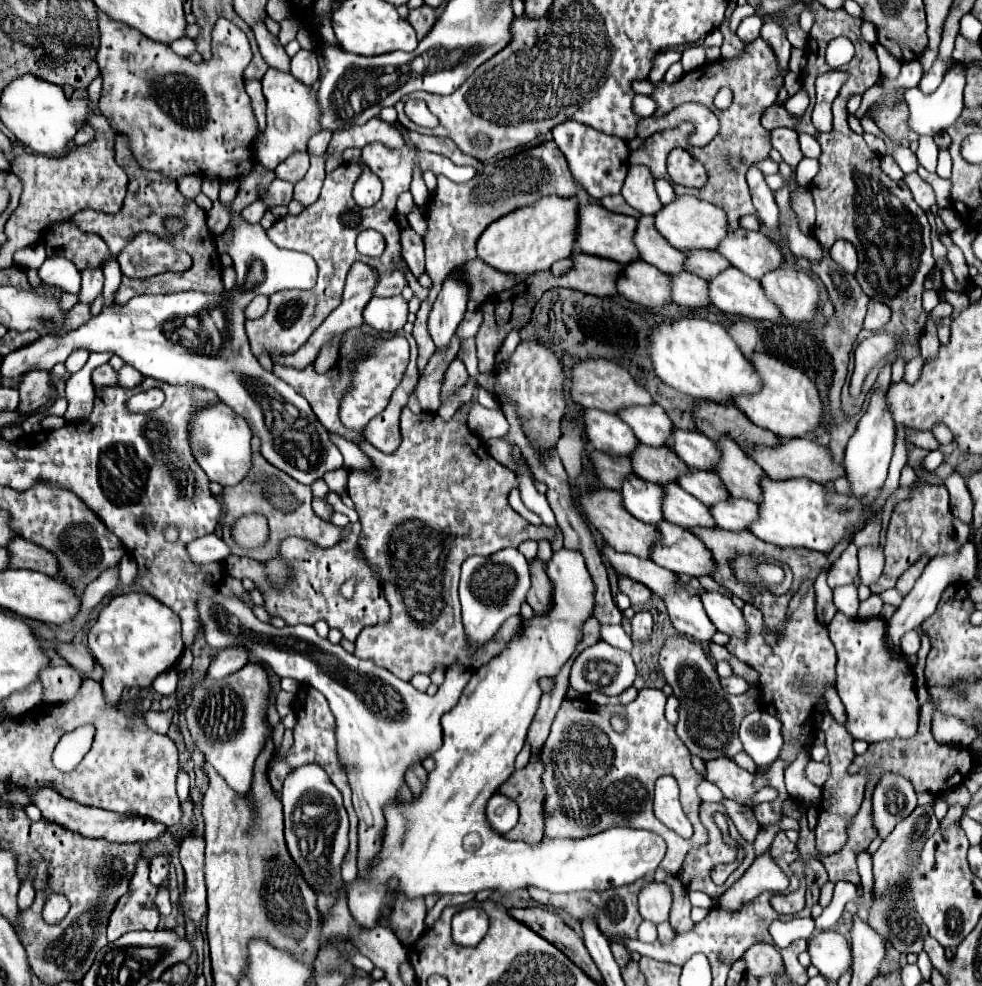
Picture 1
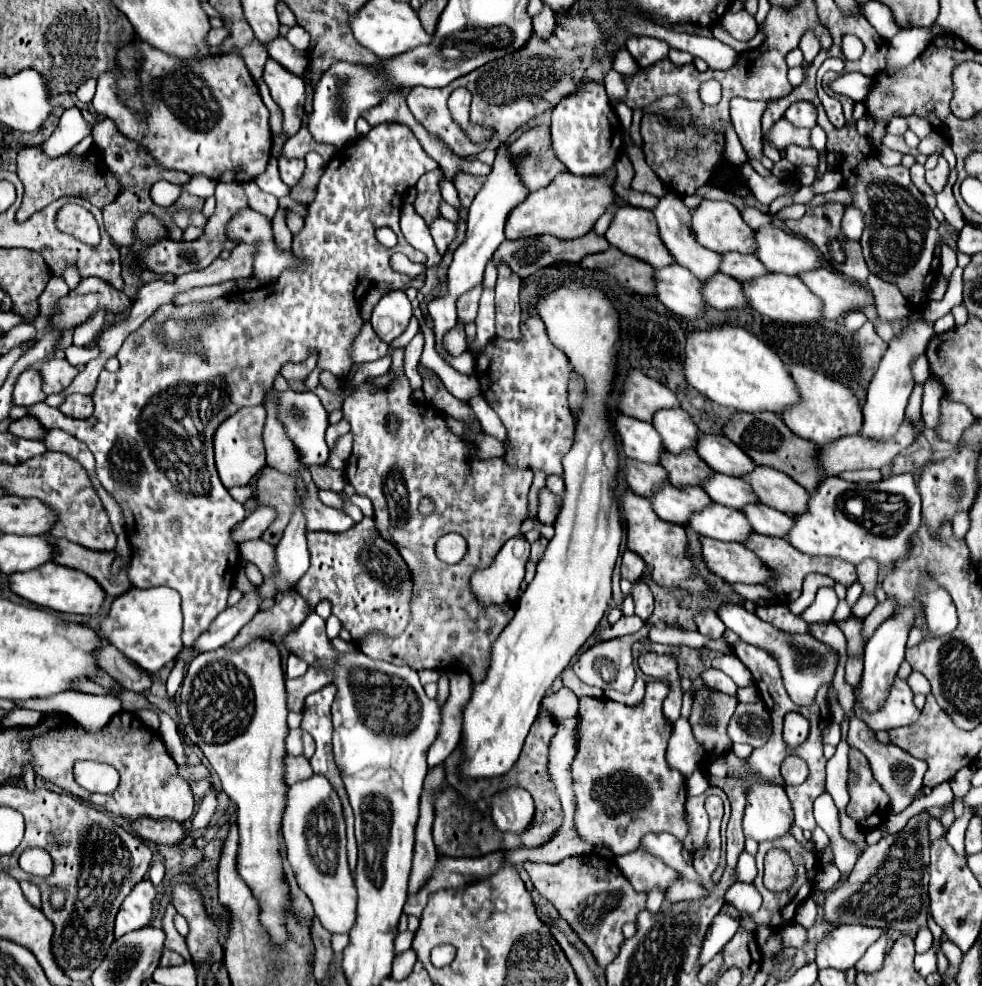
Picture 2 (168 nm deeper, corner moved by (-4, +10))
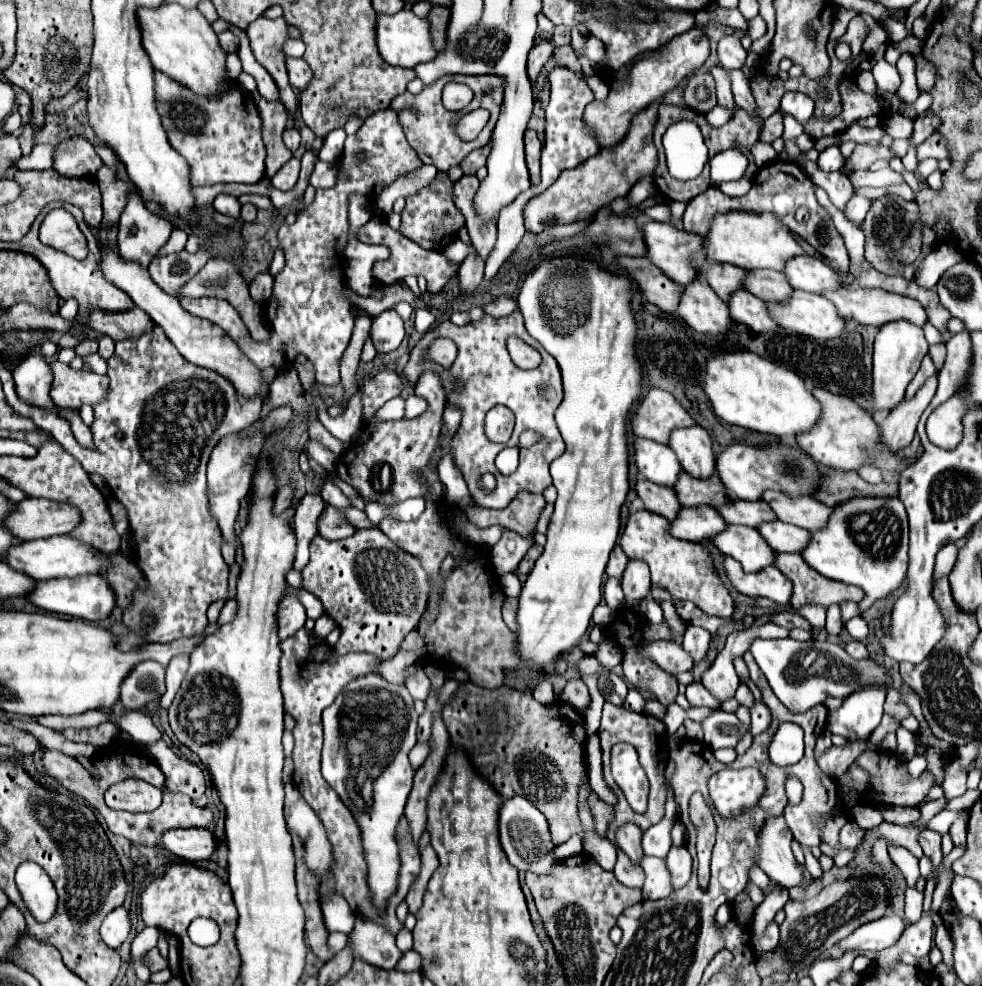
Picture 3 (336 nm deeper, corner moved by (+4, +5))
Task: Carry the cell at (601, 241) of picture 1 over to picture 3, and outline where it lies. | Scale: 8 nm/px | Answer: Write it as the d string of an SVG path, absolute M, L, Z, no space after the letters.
M648 222L642 226L642 238L646 244L646 258L660 268L676 284L692 282L696 272L688 262L692 250L702 250L700 236L688 234L662 222Z

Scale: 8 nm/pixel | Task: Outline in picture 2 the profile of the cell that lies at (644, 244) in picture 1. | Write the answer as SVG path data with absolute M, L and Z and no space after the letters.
M668 193L660 199L658 207L654 209L656 221L658 221L658 229L660 229L660 237L664 241L664 245L668 247L668 251L674 255L678 265L684 265L686 269L690 269L692 273L696 273L698 279L706 281L708 277L714 277L716 273L720 273L720 261L722 255L714 253L710 249L704 249L696 237L692 237L692 225L690 225L690 209L684 205L682 197L676 197L676 193Z

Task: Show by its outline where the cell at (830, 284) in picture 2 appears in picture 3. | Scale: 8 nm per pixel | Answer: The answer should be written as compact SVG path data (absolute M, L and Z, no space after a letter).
M840 286L838 290L828 290L828 292L822 292L824 298L828 298L840 318L844 318L846 322L848 320L854 320L858 324L872 324L872 326L884 326L892 320L910 320L918 326L922 326L928 318L926 318L926 312L922 312L922 306L912 300L912 298L904 298L904 296L898 296L898 294L892 294L892 292L886 292L886 290L880 290L880 288L850 288L850 286Z

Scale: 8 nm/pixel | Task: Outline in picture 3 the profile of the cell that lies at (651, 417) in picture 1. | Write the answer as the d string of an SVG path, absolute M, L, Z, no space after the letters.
M694 424L688 428L676 428L670 432L668 446L676 454L680 466L692 476L714 474L714 452L710 434Z

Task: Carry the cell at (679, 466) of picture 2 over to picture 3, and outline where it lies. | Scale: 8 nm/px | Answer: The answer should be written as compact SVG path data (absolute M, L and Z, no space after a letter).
M680 472L678 482L674 486L674 492L678 496L678 502L682 506L716 506L716 502L724 502L726 490L720 486L720 478L714 474L710 478L694 478L688 472Z

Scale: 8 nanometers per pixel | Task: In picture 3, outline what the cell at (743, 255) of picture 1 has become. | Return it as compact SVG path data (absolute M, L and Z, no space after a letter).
M808 254L788 258L784 266L784 274L792 288L808 290L816 294L824 290L836 290L836 286L842 284L838 272L834 272L824 260Z

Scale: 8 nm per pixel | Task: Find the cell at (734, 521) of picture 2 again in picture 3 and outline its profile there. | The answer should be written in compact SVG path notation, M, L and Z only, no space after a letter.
M728 524L726 530L714 534L710 542L722 554L738 560L744 570L762 570L764 566L772 566L774 550L764 542L756 528Z

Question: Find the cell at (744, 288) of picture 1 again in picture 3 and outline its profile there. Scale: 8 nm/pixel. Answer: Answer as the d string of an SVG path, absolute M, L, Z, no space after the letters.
M794 290L784 302L766 302L766 308L780 328L814 340L838 338L846 326L846 322L836 314L832 302L826 302L820 294L804 290Z

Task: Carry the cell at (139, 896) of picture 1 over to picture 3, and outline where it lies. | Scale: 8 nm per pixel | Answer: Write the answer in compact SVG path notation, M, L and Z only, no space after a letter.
M118 906L104 918L100 926L100 934L110 948L120 948L122 942L128 938L130 928L132 928L132 922L130 922L128 910L124 906Z

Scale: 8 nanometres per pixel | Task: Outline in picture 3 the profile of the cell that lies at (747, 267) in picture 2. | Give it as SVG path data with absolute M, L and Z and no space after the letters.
M750 270L744 278L744 288L766 302L780 302L792 294L784 274L778 270Z

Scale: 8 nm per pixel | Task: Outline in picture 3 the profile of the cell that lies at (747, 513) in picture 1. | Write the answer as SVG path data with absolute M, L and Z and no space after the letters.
M780 520L774 522L762 522L758 526L758 532L762 538L772 546L772 550L784 550L784 552L800 552L804 548L804 542L808 542L808 530L784 524Z

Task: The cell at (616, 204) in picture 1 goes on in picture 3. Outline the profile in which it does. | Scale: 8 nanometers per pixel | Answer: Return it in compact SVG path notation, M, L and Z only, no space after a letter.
M664 204L644 208L644 214L656 222L668 222L668 206L664 206Z

